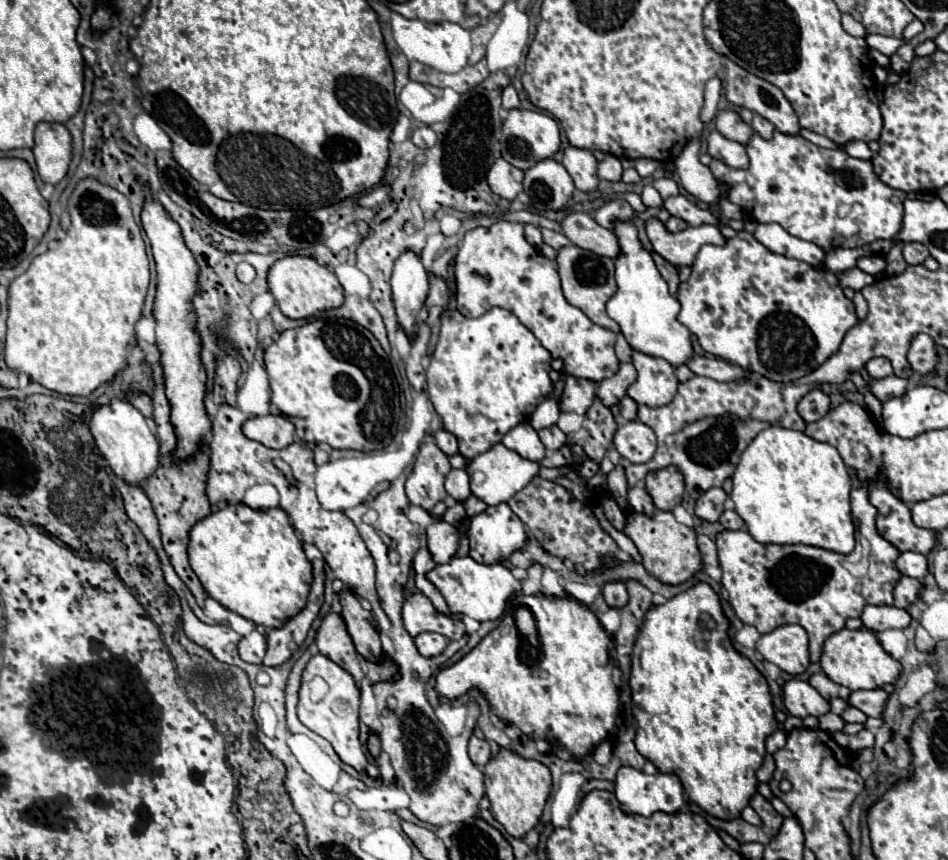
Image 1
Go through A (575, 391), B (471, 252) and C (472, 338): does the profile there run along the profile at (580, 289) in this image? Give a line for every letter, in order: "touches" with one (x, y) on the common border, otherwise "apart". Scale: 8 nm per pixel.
A: apart
B: touches (578, 307)
C: apart

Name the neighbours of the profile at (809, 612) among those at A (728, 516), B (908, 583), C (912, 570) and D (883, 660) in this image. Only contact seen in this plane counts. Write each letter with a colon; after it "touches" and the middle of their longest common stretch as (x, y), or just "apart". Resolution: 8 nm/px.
A: touches (734, 529)
B: touches (893, 589)
C: touches (896, 565)
D: touches (825, 641)

